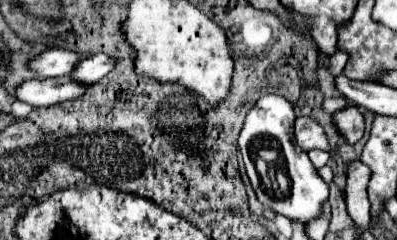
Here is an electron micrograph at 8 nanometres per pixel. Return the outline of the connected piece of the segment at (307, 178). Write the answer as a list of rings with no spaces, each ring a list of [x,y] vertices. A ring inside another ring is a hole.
[[[266,94],[262,96],[254,108],[250,108],[250,114],[244,120],[244,126],[240,130],[238,136],[238,150],[242,152],[244,164],[246,164],[246,172],[248,178],[252,182],[252,188],[258,196],[258,200],[262,204],[270,204],[270,208],[290,220],[300,220],[304,224],[308,224],[314,216],[320,214],[322,204],[328,200],[328,184],[318,176],[318,170],[312,166],[310,158],[306,152],[302,152],[302,148],[298,148],[298,144],[294,144],[294,106],[278,94]]]

